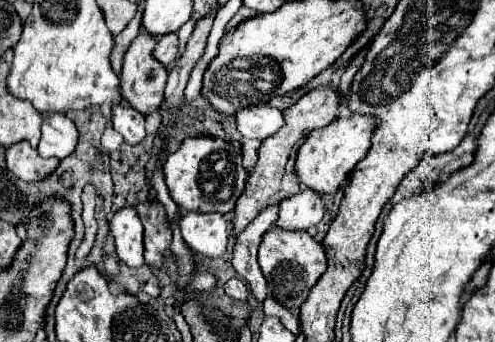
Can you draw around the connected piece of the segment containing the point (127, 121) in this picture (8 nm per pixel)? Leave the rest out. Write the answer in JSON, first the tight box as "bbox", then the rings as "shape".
{"bbox":[112,105,146,145],"shape":[[[112,105],[112,127],[128,145],[136,145],[146,137],[144,117],[136,109],[130,109],[130,105]]]}

